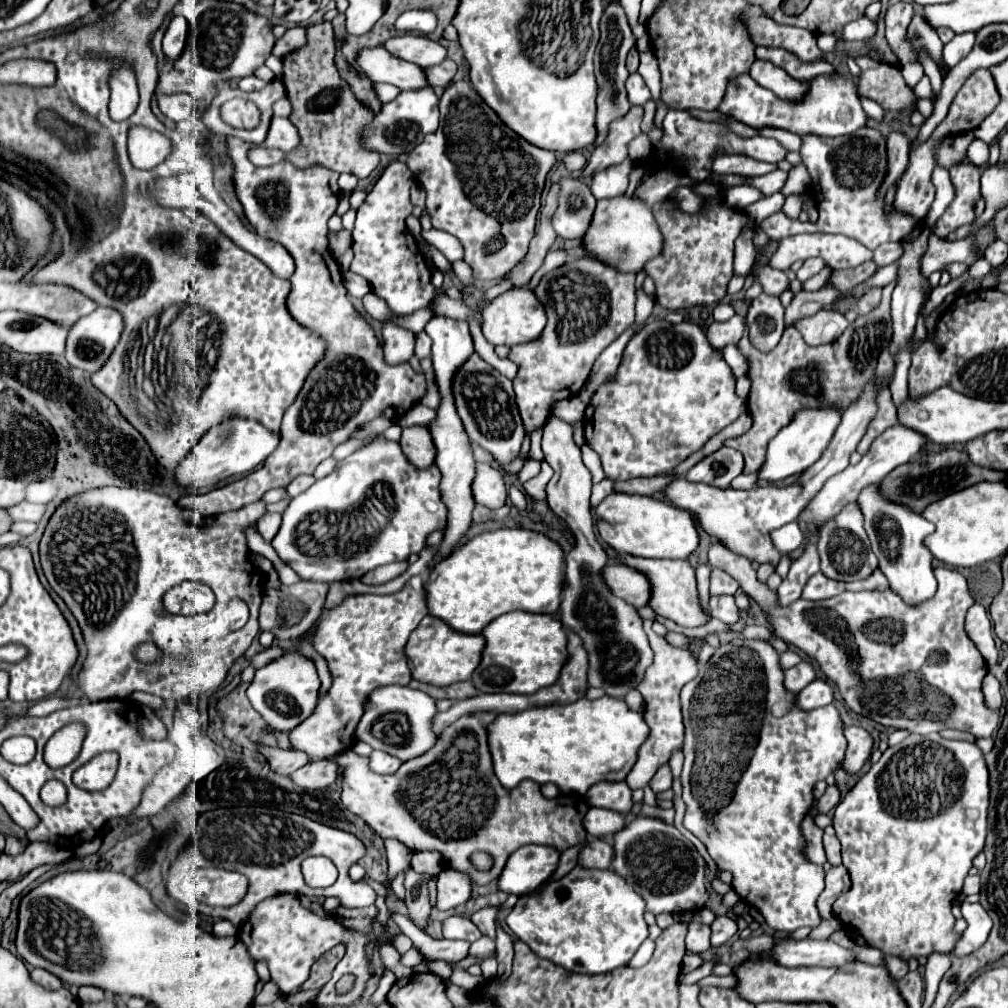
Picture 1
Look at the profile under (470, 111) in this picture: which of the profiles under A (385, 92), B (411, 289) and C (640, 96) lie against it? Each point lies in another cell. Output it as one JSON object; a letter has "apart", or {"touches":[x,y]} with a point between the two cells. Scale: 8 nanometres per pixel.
{"A":"apart","B":{"touches":[411,171]},"C":"apart"}

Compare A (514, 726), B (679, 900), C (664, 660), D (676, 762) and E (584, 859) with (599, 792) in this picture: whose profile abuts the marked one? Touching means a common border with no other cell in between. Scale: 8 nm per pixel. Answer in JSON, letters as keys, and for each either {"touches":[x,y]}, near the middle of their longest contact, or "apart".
{"A":{"touches":[603,781]},"B":{"touches":[609,810]},"C":{"touches":[627,785]},"D":"apart","E":"apart"}

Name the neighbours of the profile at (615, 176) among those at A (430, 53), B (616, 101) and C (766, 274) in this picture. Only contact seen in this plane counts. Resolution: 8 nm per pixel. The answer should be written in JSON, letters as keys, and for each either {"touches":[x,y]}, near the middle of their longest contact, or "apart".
{"A":"apart","B":"apart","C":"apart"}

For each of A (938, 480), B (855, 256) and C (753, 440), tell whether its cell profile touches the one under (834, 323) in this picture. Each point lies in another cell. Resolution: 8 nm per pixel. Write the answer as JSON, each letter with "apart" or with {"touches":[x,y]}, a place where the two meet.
{"A":"apart","B":"apart","C":{"touches":[819,344]}}

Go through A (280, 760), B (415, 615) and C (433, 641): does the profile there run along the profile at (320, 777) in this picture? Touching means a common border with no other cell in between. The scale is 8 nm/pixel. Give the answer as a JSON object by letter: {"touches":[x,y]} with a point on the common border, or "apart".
{"A":{"touches":[300,767]},"B":{"touches":[319,760]},"C":"apart"}

